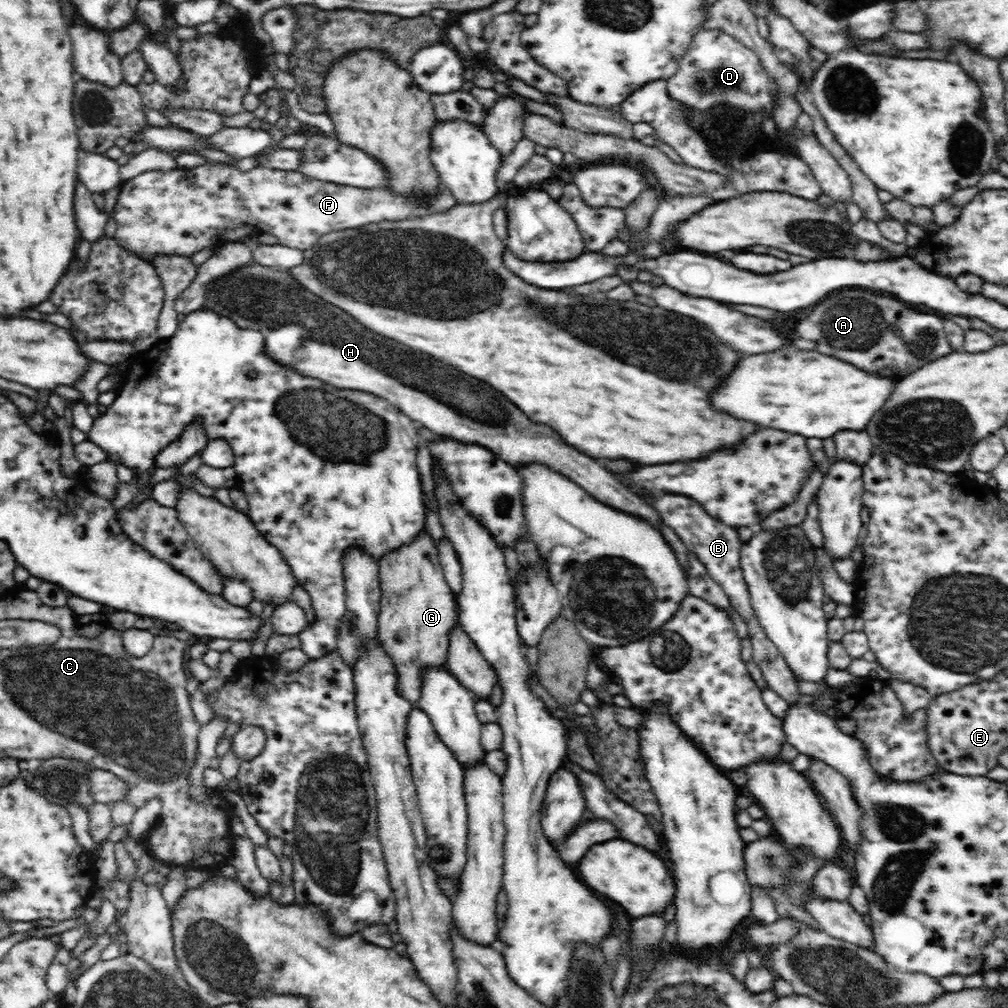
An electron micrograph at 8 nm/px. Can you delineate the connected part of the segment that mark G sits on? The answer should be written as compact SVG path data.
M425 528L414 542L384 554L378 564L381 598L377 636L394 663L400 695L417 708L423 686L422 670L446 665L450 632L460 625L456 594L443 575L436 542Z

